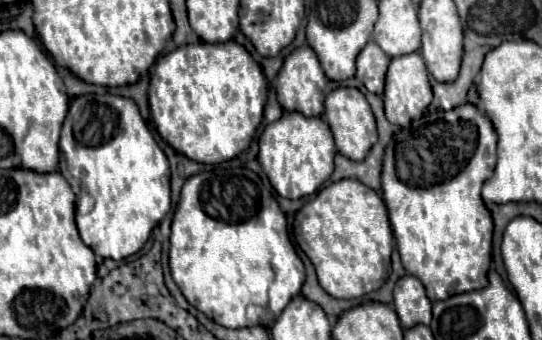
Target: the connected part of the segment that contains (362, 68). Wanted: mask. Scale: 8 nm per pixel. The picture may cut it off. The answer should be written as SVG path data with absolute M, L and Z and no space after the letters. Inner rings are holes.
M368 42L356 58L356 78L374 94L382 96L384 92L384 74L390 64L390 58L380 50L376 42Z

